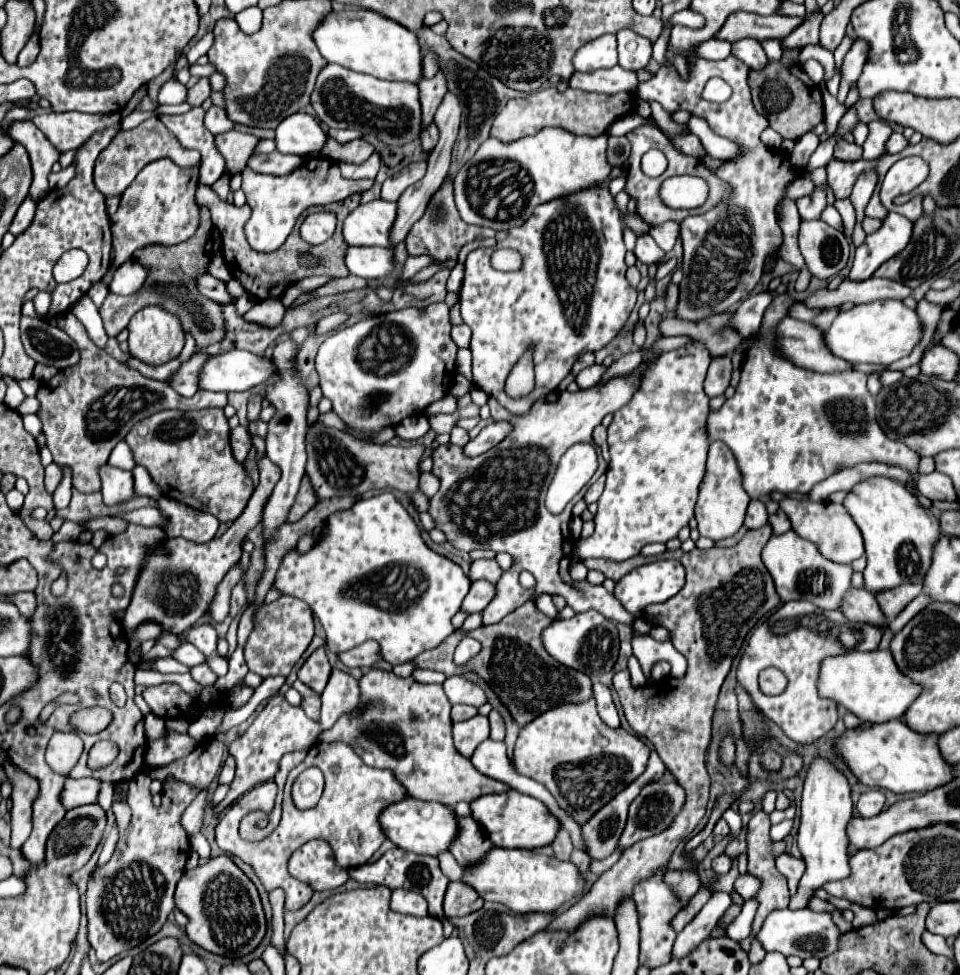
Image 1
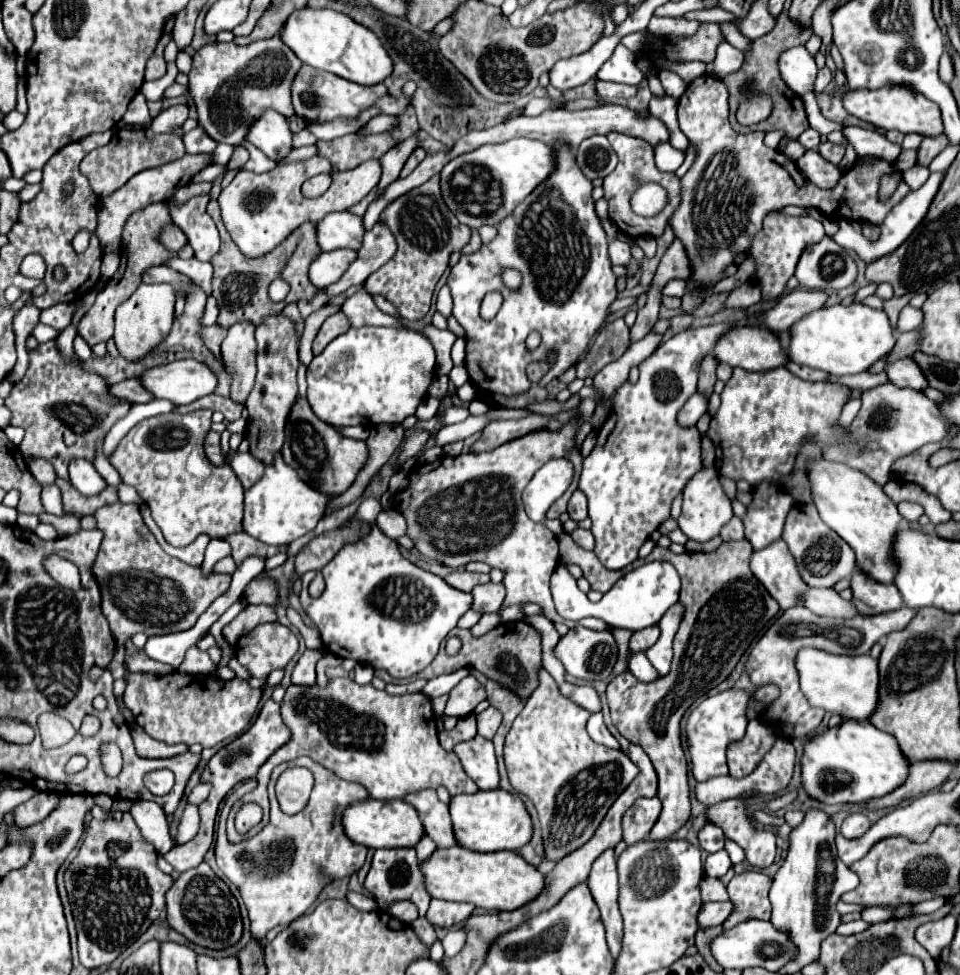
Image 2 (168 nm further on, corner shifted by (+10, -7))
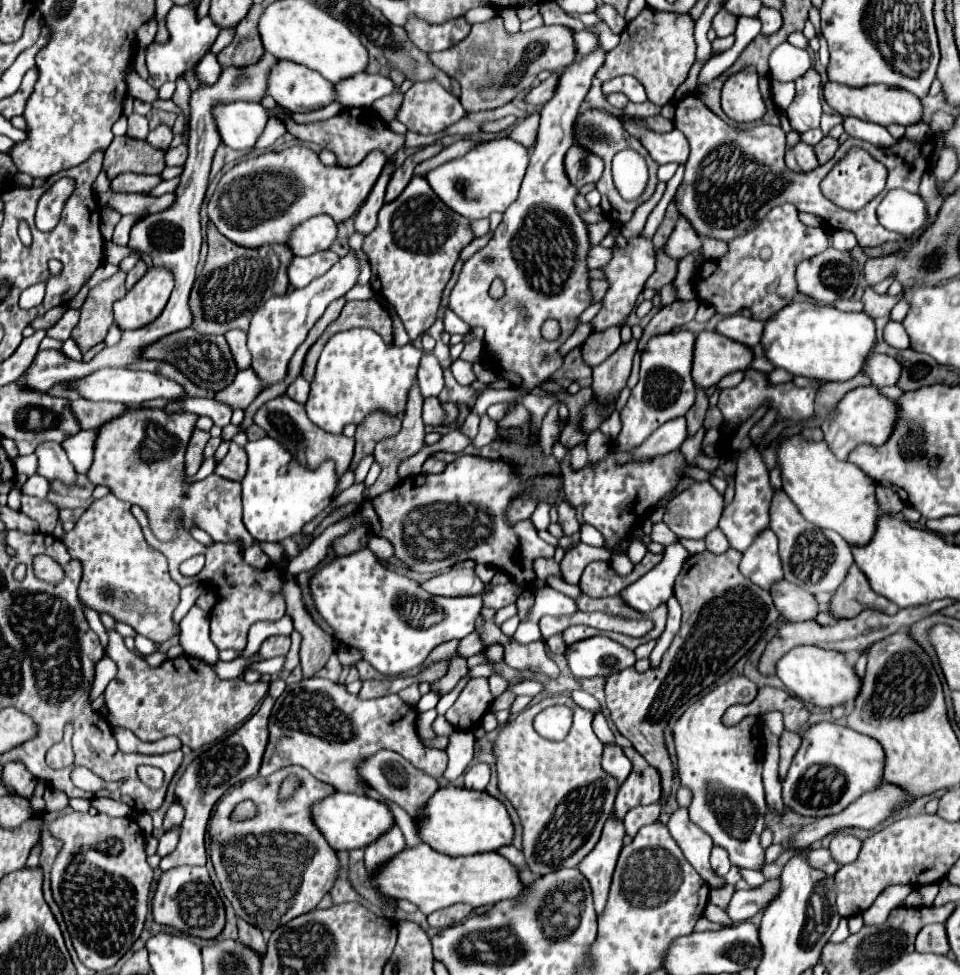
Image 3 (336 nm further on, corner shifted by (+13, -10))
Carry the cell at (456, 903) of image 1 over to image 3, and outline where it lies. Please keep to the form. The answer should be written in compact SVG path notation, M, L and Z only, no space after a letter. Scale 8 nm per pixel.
M452 904L448 908L442 908L442 910L436 910L428 916L428 924L432 928L448 928L448 926L454 926L458 922L462 922L468 914L470 914L472 906L466 906L466 904Z

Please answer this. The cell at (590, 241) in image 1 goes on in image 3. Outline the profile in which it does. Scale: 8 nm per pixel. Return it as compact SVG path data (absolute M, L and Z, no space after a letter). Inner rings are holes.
M596 48L592 54L588 54L582 60L576 60L572 66L566 66L560 74L560 84L556 90L556 96L544 104L540 112L540 128L538 128L538 140L534 150L530 152L530 164L524 176L524 182L520 186L518 200L504 212L502 222L494 230L492 240L478 250L470 260L464 262L458 282L450 292L450 308L468 324L468 326L482 326L484 328L484 362L500 368L502 372L514 372L520 376L520 386L526 390L540 388L542 382L546 382L562 364L564 356L560 354L560 346L566 342L568 336L574 334L578 328L580 314L592 304L592 292L590 292L590 276L588 276L588 252L590 252L590 236L588 236L588 224L580 218L576 210L576 196L578 188L572 186L568 174L564 174L564 156L574 144L574 124L578 118L578 108L582 100L588 94L590 80L598 72L598 68L604 62L606 52L602 48ZM490 254L492 262L484 262L484 256ZM494 278L500 278L504 282L504 296L500 300L490 298L488 290ZM520 306L528 314L520 314ZM554 318L560 322L562 334L558 340L548 342L542 338L540 328L542 324Z

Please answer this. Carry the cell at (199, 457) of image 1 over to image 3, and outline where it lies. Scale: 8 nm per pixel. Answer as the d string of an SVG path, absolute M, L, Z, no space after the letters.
M130 408L124 416L104 424L100 428L98 440L96 440L96 454L94 454L94 464L92 470L88 472L90 482L94 484L104 484L110 486L114 496L138 504L144 508L150 520L150 528L154 536L162 542L170 542L176 538L178 530L190 530L192 526L202 528L206 534L212 536L214 542L224 542L224 544L242 544L244 548L256 544L256 540L244 530L242 524L242 504L240 504L240 494L242 486L240 482L232 482L228 478L220 478L212 474L206 480L200 482L186 482L186 472L184 472L184 454L188 440L196 428L198 414L188 414L188 412L176 412L168 414L166 410L150 410L150 408Z

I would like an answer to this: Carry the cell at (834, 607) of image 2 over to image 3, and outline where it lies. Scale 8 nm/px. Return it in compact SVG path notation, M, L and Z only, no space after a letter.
M786 580L776 582L770 594L774 598L774 606L786 620L792 620L792 622L810 620L810 618L816 618L820 612L820 604L814 598L814 594L802 590L800 586L794 586L792 582L786 582Z

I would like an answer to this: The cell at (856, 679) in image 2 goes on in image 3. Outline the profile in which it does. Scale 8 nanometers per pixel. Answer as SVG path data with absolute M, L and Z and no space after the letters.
M796 646L776 664L776 674L784 686L798 696L802 702L810 702L820 708L834 708L840 704L854 704L862 690L862 678L856 674L854 666L848 664L846 656L832 650L822 650L820 646Z

